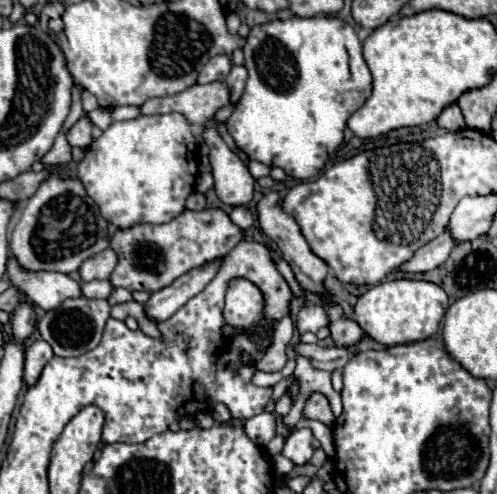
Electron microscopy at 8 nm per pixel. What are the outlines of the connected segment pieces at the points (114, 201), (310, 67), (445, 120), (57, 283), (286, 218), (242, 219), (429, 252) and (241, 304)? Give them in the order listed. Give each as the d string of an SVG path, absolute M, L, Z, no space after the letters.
M179 112L161 116L139 116L127 122L113 122L101 138L97 138L87 150L85 158L77 166L77 180L85 186L87 194L95 200L101 214L113 226L125 230L133 224L165 224L185 210L187 196L195 192L195 180L199 174L197 140L191 132L191 124Z
M291 16L287 20L273 20L251 28L243 54L249 78L241 100L225 122L227 132L251 160L279 166L297 180L317 176L327 158L343 143L347 118L361 108L371 94L371 72L361 56L361 42L355 28L335 16Z
M453 104L453 106L445 108L445 110L441 112L441 116L437 118L437 122L439 122L439 126L441 126L441 128L451 130L451 132L465 128L465 120L463 120L463 114L461 114L461 110L459 110L459 106L457 106L457 104Z
M13 254L7 262L7 276L13 286L21 288L27 298L43 308L53 310L57 308L65 298L77 298L81 296L79 284L61 272L25 272L17 260L13 260Z
M269 192L269 194L265 194L265 196L257 202L257 216L259 216L261 230L263 230L273 242L277 242L277 246L279 246L281 252L283 252L283 258L291 264L291 268L293 268L293 272L295 272L295 276L297 276L301 288L303 288L303 290L311 290L311 292L321 292L321 290L323 290L323 278L325 278L325 274L327 274L327 264L311 252L311 248L309 248L307 240L303 238L303 234L301 234L297 222L295 222L289 214L283 212L281 200L279 200L279 194L277 194L277 192Z
M237 206L229 212L229 218L233 220L233 224L237 224L241 230L247 230L253 226L255 222L255 216L251 214L251 210L247 206Z
M445 230L441 236L437 236L435 240L431 240L425 246L421 246L413 254L413 258L409 262L405 262L399 270L405 270L405 272L429 272L429 270L441 266L449 258L449 252L455 246L457 246L457 240L453 240L451 232Z
M231 280L225 294L225 322L249 328L261 320L263 294L249 280Z

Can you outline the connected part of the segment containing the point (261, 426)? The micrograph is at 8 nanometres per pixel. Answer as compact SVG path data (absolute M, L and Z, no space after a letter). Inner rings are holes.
M261 412L257 416L251 416L243 424L243 430L249 436L249 440L253 440L253 444L257 444L259 448L265 448L269 440L275 436L275 414Z

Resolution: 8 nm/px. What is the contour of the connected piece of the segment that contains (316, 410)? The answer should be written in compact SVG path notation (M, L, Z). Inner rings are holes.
M313 392L305 404L305 410L303 410L303 416L305 418L311 418L311 420L319 420L323 424L331 424L335 418L331 414L331 406L329 406L329 400L325 394L321 392Z

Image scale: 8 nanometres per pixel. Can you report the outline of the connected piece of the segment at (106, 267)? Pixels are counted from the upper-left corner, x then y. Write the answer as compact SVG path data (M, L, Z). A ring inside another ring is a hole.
M107 248L105 252L99 252L97 256L89 258L81 268L79 268L79 274L81 274L81 280L103 280L103 278L109 278L113 268L117 266L117 254L113 252L113 248Z

